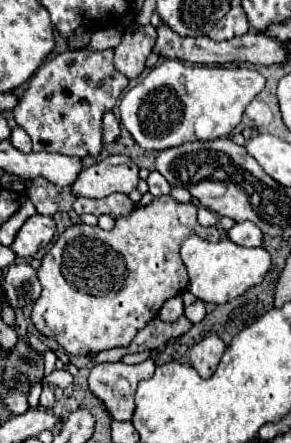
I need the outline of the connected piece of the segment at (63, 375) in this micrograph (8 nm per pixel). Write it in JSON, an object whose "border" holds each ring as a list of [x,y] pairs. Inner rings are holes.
{"border":[[[54,370],[50,376],[46,376],[46,378],[43,378],[40,380],[40,384],[44,385],[46,383],[48,384],[54,384],[54,386],[60,386],[60,388],[66,388],[68,384],[72,382],[72,374],[68,372],[68,370]]]}

